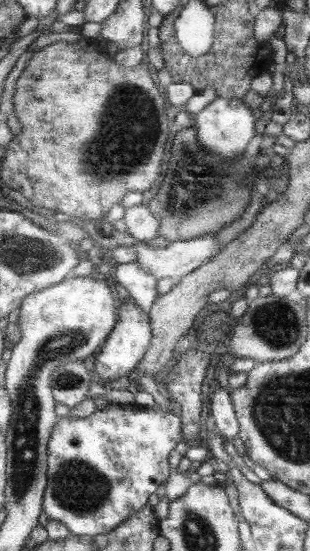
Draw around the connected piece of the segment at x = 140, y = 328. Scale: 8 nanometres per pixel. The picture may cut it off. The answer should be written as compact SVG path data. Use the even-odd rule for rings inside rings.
M129 296L129 299L120 305L116 328L113 329L108 341L95 359L94 372L96 375L105 382L121 377L133 377L137 364L141 362L151 344L153 338L151 323L150 315Z

